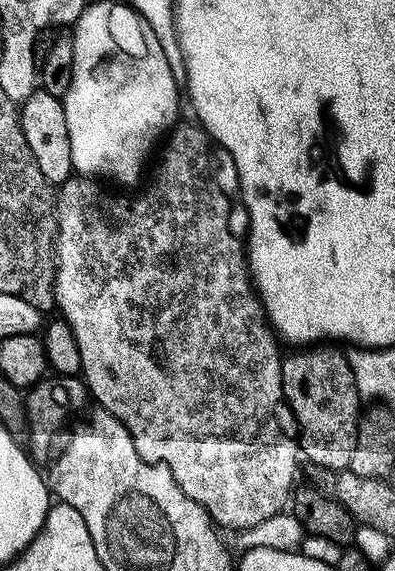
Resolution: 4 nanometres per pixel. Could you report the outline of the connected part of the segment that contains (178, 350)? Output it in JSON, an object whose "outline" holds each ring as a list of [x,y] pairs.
{"outline":[[[174,124],[168,130],[165,146],[160,146],[156,154],[157,166],[153,174],[144,182],[145,193],[138,195],[134,201],[125,197],[108,197],[100,189],[96,180],[74,175],[68,181],[61,182],[55,193],[55,212],[57,214],[57,236],[55,238],[55,272],[53,275],[53,300],[56,312],[69,324],[75,335],[75,343],[79,343],[81,356],[80,376],[85,377],[89,384],[89,393],[97,400],[96,404],[106,409],[115,419],[127,427],[131,435],[131,443],[135,443],[135,451],[147,463],[165,465],[167,471],[179,483],[183,495],[187,499],[195,499],[199,507],[208,511],[213,524],[225,529],[244,531],[263,523],[263,519],[271,519],[276,513],[282,512],[290,504],[291,494],[295,488],[299,465],[299,445],[296,440],[285,437],[285,429],[277,418],[277,408],[282,408],[281,396],[281,358],[277,353],[278,340],[268,321],[265,311],[253,288],[253,282],[247,268],[247,253],[237,242],[237,237],[229,233],[229,201],[225,193],[213,182],[209,174],[210,138],[200,124]]]}

